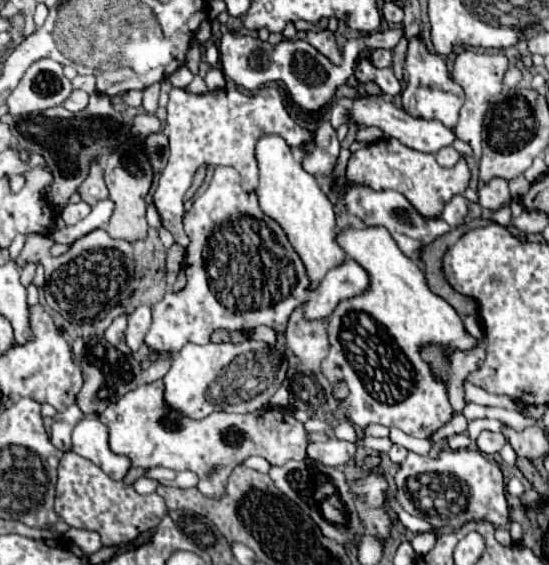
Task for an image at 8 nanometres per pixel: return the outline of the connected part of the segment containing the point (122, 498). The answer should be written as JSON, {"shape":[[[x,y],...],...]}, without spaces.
{"shape":[[[65,452],[59,464],[59,480],[57,480],[57,496],[55,496],[55,512],[71,526],[79,530],[95,530],[101,534],[103,546],[123,548],[133,542],[141,532],[155,528],[163,516],[169,512],[165,500],[159,494],[141,496],[131,488],[131,482],[141,478],[145,470],[131,468],[125,480],[111,480],[99,466],[91,464],[91,460]]]}

